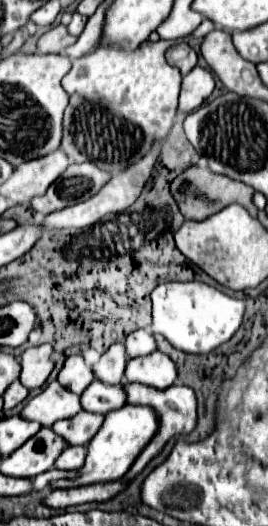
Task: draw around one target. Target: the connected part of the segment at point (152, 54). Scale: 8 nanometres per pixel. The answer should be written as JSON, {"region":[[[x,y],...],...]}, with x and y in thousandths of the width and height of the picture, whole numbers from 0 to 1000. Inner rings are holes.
{"region":[[[537,78],[507,97],[463,97],[440,89],[366,89],[336,105],[269,116],[269,131],[231,150],[231,165],[261,181],[261,196],[239,211],[239,245],[224,283],[254,295],[269,310],[343,306],[403,329],[463,325],[478,314],[522,306],[582,268],[619,264],[657,203],[679,143],[657,127],[619,120],[619,93],[642,89],[649,78]]]}

